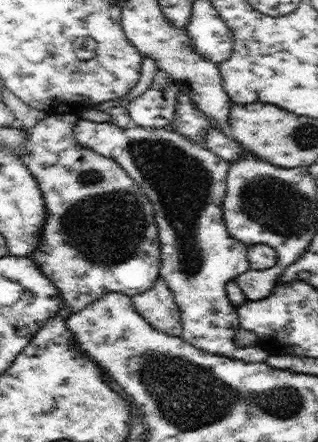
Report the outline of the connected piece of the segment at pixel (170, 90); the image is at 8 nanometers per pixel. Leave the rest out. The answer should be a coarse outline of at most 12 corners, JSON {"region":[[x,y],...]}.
{"region":[[158,70],[149,90],[127,105],[132,124],[169,128],[178,85]]}

